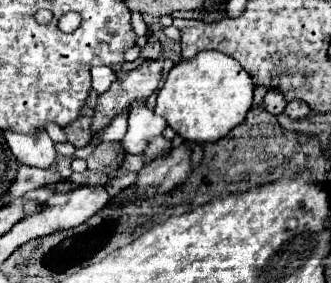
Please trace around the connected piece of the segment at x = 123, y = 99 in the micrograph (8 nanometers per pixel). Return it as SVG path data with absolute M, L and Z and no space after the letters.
M146 60L142 66L138 66L132 72L120 70L118 72L120 80L114 82L110 90L98 96L92 130L98 132L106 124L110 124L110 120L116 114L120 114L126 106L130 106L132 100L148 98L158 88L160 74L162 74L162 62L154 62L154 60Z

